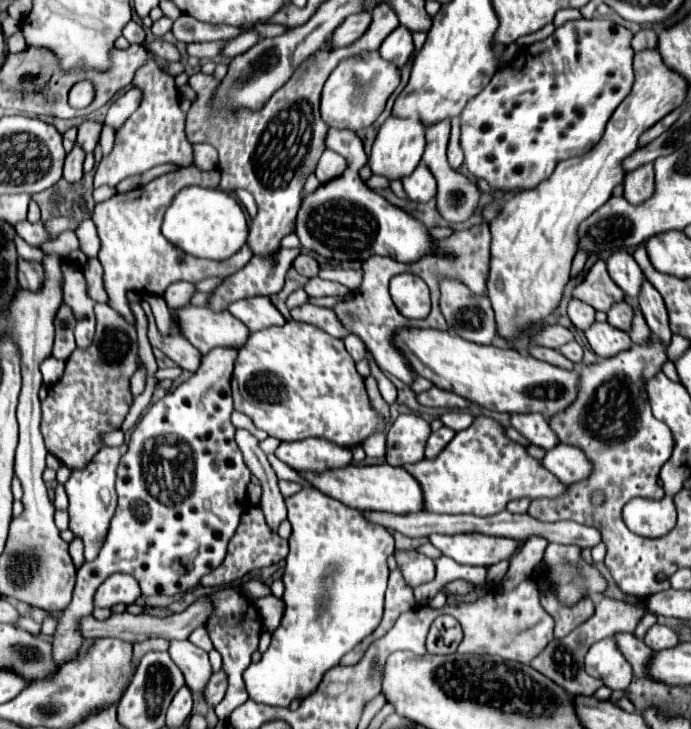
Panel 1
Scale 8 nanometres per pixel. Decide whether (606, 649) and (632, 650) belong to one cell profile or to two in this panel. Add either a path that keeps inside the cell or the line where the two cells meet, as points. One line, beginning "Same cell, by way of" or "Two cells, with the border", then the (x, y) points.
Two cells, with the border (613, 636), (615, 643), (618, 644), (619, 651), (622, 651), (623, 657), (631, 664), (635, 677)

